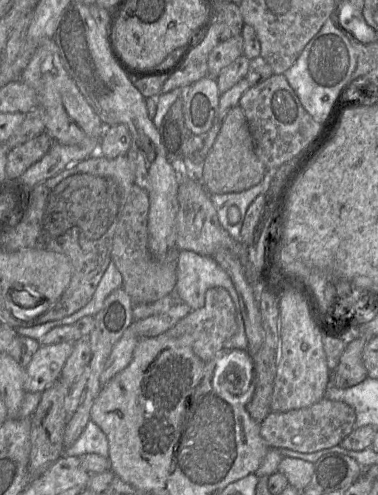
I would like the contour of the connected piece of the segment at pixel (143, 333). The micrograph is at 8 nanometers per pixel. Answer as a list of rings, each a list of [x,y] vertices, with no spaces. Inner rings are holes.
[[[186,303],[173,306],[167,312],[134,321],[129,329],[138,338],[155,337],[172,328],[192,309]]]

